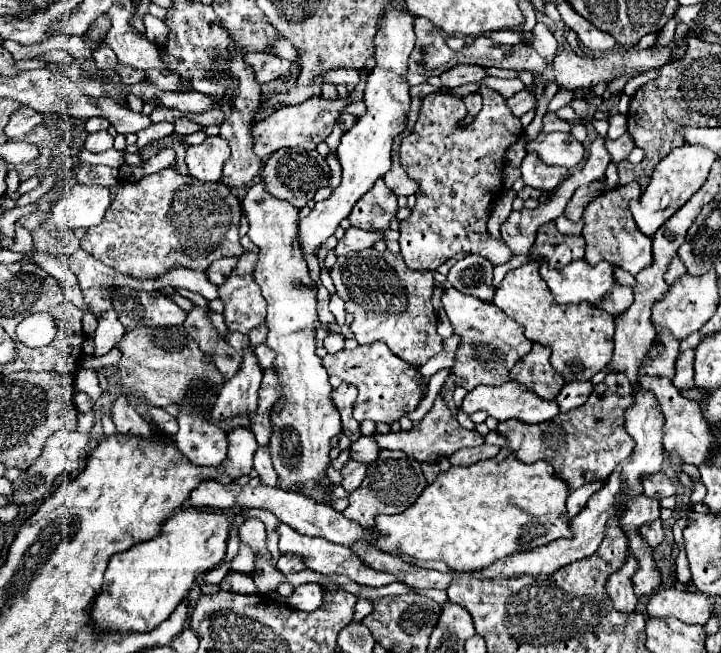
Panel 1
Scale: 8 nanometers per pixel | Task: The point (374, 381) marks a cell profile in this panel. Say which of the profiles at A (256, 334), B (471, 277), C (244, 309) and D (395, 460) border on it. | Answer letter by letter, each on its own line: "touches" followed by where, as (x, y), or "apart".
A: apart
B: apart
C: apart
D: apart

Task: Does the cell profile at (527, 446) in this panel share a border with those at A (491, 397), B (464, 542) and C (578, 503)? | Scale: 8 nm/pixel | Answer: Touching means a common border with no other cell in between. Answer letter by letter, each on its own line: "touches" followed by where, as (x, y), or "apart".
A: touches (527, 422)
B: touches (542, 460)
C: touches (588, 482)

